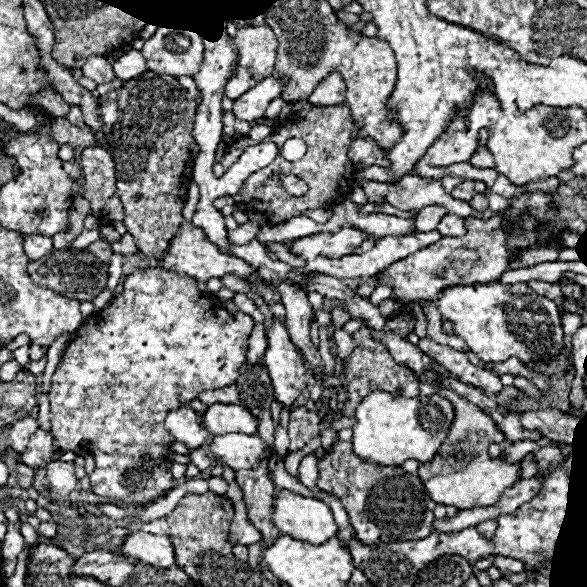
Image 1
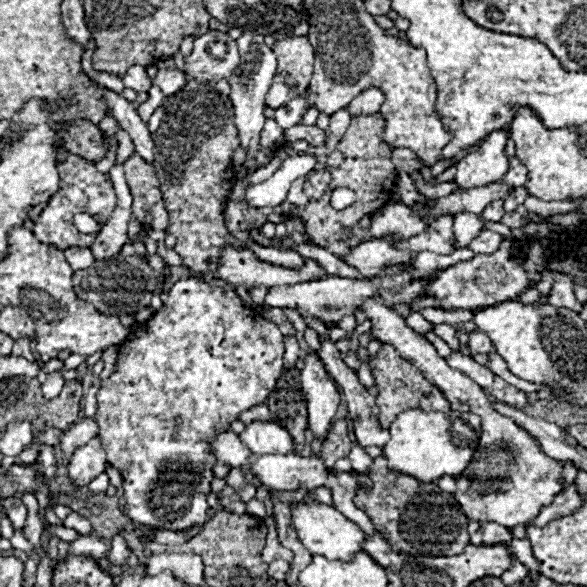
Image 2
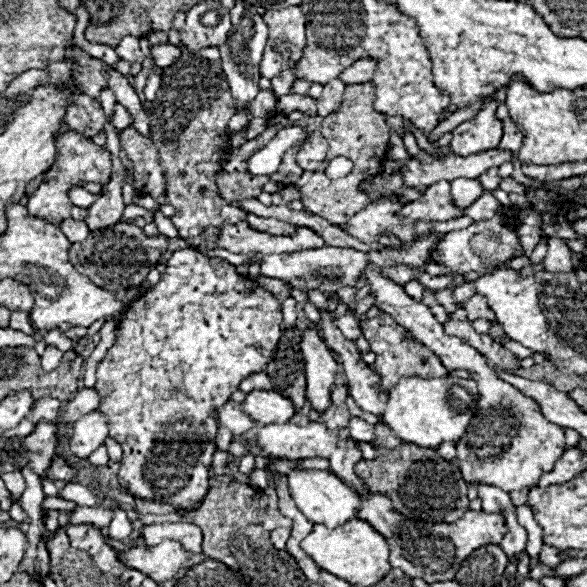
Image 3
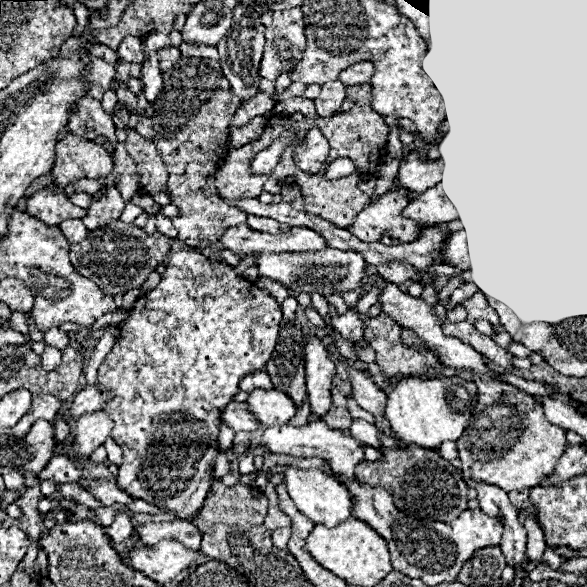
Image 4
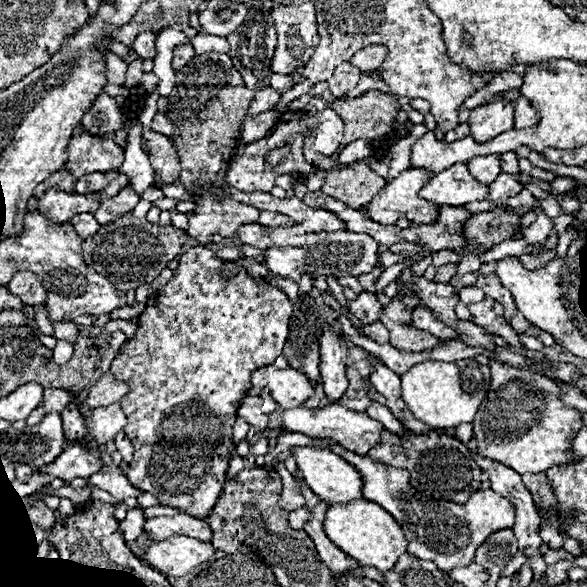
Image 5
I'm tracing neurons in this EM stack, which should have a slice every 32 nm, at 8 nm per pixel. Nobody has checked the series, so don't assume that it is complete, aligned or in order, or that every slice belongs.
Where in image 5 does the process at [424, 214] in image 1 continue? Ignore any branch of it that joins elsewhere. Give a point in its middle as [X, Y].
[487, 168]

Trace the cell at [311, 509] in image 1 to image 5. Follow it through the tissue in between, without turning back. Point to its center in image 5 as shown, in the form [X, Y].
[329, 476]

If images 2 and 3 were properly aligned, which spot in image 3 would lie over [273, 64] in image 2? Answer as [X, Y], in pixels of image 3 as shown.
[266, 33]

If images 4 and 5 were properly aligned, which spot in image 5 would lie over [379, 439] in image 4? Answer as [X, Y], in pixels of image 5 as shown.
[393, 420]

